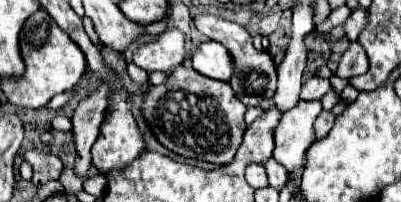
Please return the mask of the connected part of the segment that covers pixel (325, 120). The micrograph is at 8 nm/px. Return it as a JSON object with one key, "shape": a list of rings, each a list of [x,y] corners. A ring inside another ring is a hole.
{"shape":[[[326,110],[316,118],[316,124],[314,124],[314,128],[316,128],[316,140],[322,140],[332,130],[334,120],[336,120],[336,116],[332,112],[326,112]]]}

